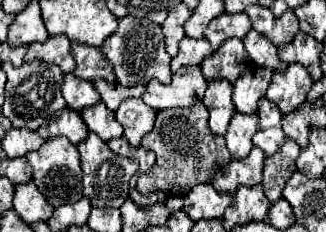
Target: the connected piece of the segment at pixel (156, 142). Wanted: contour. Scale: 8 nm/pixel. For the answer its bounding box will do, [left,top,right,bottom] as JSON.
[137,101,231,195]

